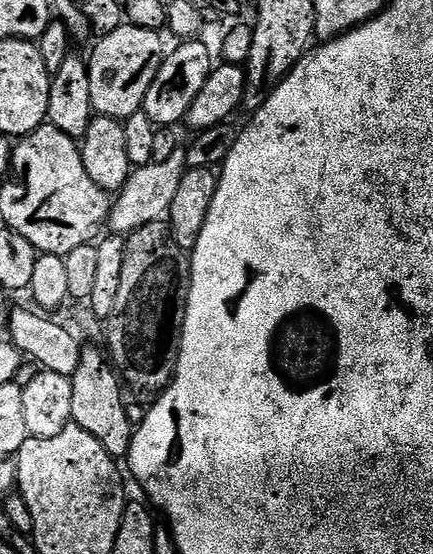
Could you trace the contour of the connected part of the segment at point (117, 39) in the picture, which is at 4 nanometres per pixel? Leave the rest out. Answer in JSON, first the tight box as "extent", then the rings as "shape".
{"extent":[87,23,167,119],"shape":[[[126,23],[96,42],[93,54],[87,57],[94,114],[124,119],[142,112],[147,91],[155,83],[155,75],[167,53],[161,36],[156,29]]]}

